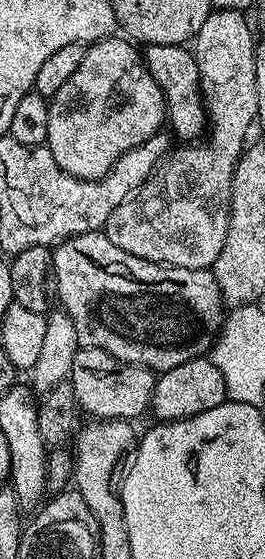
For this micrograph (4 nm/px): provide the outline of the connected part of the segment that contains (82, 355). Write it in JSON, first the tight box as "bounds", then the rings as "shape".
{"bounds":[70,348,157,421],"shape":[[[79,348],[74,358],[70,377],[76,399],[77,409],[81,413],[89,412],[89,417],[97,420],[135,421],[135,416],[149,411],[156,385],[157,373],[141,364],[127,364],[106,350],[97,348]]]}

